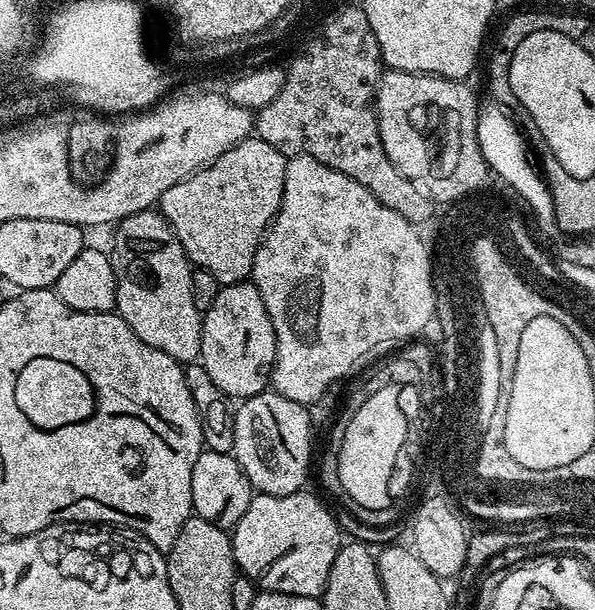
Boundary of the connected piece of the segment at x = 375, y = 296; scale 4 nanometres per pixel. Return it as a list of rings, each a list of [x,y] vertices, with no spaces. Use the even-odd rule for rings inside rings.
[[[293,154],[288,158],[286,180],[282,188],[282,204],[276,217],[272,220],[270,229],[265,233],[262,244],[256,249],[250,280],[256,285],[262,296],[262,304],[266,304],[270,324],[274,324],[276,363],[272,369],[271,389],[277,394],[286,396],[286,400],[305,404],[311,404],[319,398],[325,397],[329,393],[327,390],[335,382],[350,377],[355,370],[363,371],[365,369],[364,352],[370,346],[374,346],[376,342],[390,342],[392,351],[411,343],[413,338],[410,337],[410,330],[414,326],[410,326],[410,324],[414,322],[414,314],[416,314],[416,298],[436,298],[436,286],[428,278],[428,262],[425,258],[424,247],[417,242],[417,233],[414,232],[412,223],[407,222],[402,216],[398,216],[398,212],[386,208],[386,204],[382,204],[370,191],[362,188],[362,184],[358,184],[358,180],[350,180],[350,176],[314,160],[314,156],[305,154]],[[388,298],[390,298],[390,304],[394,304],[394,306],[390,306],[390,312],[384,306]]]

